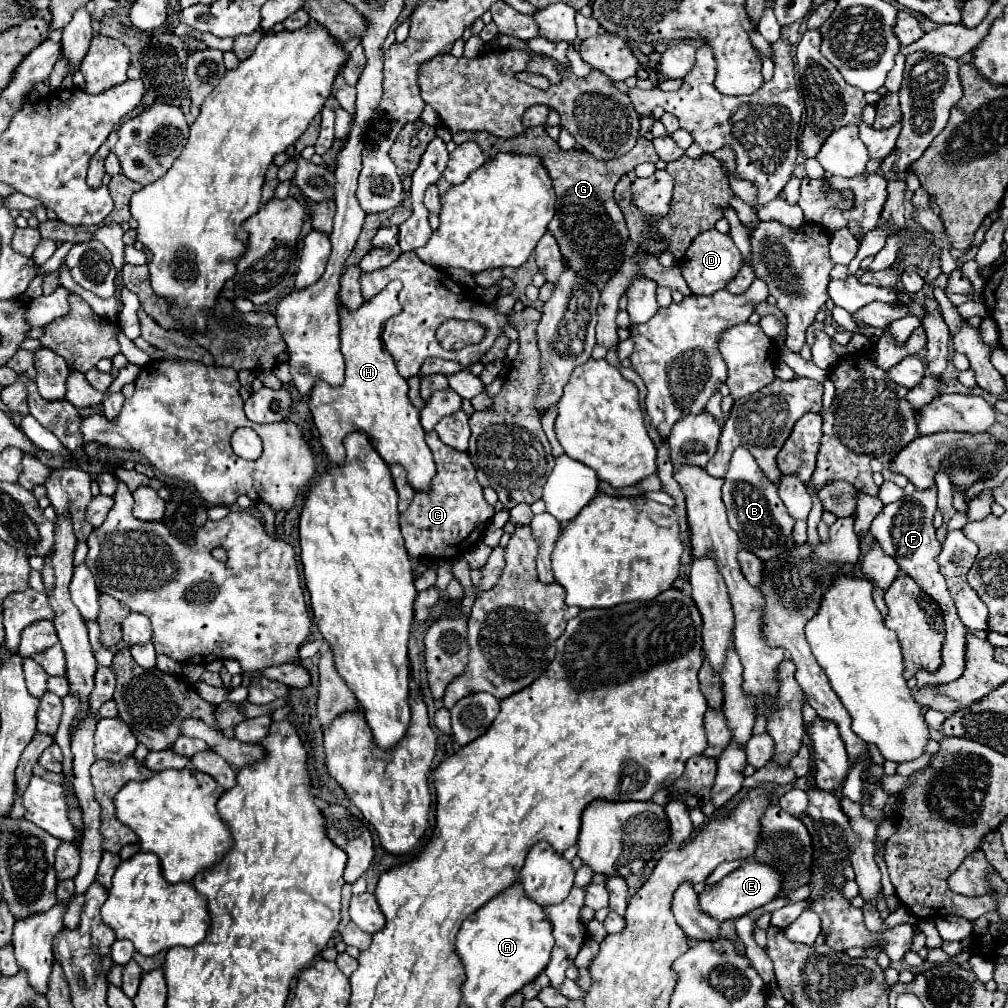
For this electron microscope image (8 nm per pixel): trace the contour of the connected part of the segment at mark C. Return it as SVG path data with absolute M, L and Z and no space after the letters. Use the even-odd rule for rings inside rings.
M429 431L425 441L433 451L437 475L433 477L433 489L429 493L415 493L409 509L401 513L401 533L405 537L405 547L411 557L461 557L481 539L495 511L483 497L483 487L475 479L475 467L469 455L445 445L435 431Z

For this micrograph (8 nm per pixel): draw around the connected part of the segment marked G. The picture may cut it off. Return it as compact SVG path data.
M531 127L519 137L499 139L495 141L493 135L475 131L471 139L479 143L487 159L493 159L495 153L519 153L519 155L537 155L543 167L549 171L553 179L557 203L555 203L555 217L549 223L551 235L557 239L563 263L569 265L573 271L579 271L583 277L591 279L597 289L603 289L605 283L619 271L621 263L625 261L625 247L627 247L627 227L623 223L623 213L615 203L613 189L621 175L633 171L639 163L657 163L659 155L655 155L653 143L645 137L637 139L637 145L625 153L623 157L615 157L611 161L601 161L589 155L587 151L563 151L555 139L551 139L543 127Z

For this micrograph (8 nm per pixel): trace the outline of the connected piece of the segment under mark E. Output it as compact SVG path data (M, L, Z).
M747 859L739 869L723 877L719 883L705 887L703 893L699 895L699 905L705 913L715 917L717 921L727 921L743 917L753 909L767 905L777 895L779 895L779 875L775 875L771 867L763 867L763 863L751 863L751 859Z

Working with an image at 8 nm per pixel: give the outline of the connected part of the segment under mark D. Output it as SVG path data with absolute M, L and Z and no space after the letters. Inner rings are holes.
M707 229L695 237L695 243L687 249L685 257L681 259L681 275L691 287L695 295L713 295L719 289L725 289L725 285L739 273L743 265L743 257L739 249L735 247L733 239L727 233L719 233L717 229Z

